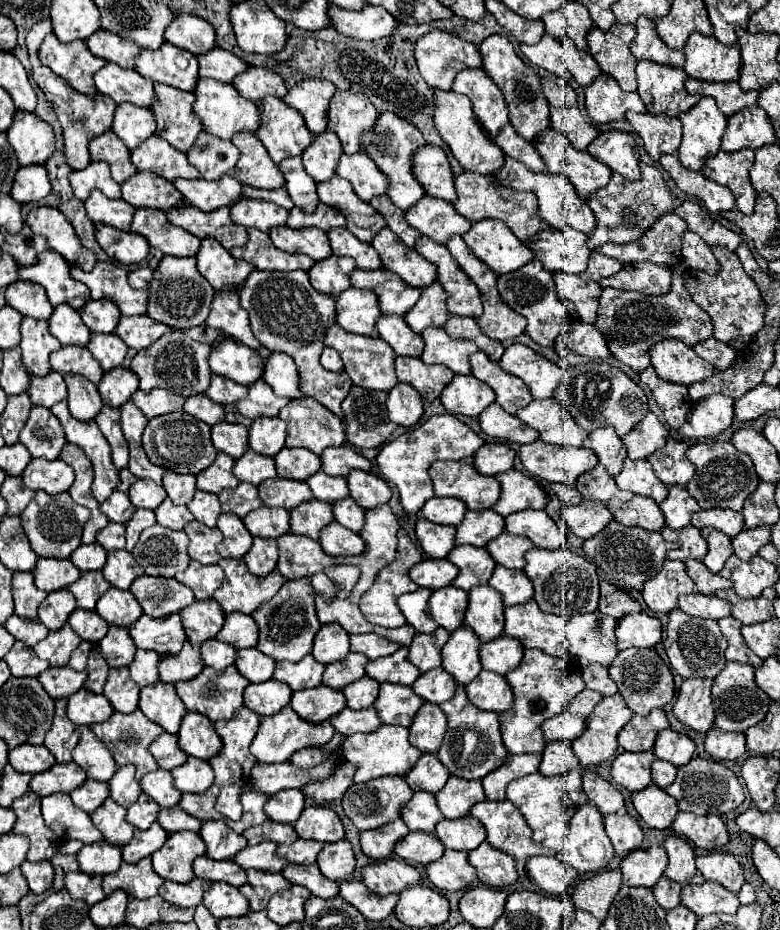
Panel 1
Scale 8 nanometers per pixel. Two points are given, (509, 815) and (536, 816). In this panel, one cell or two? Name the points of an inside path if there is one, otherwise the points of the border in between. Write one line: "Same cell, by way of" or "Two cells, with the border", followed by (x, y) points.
Two cells, with the border (506, 799), (515, 804), (519, 812), (527, 819), (527, 824), (529, 824), (532, 830), (533, 840), (537, 844), (557, 852)

